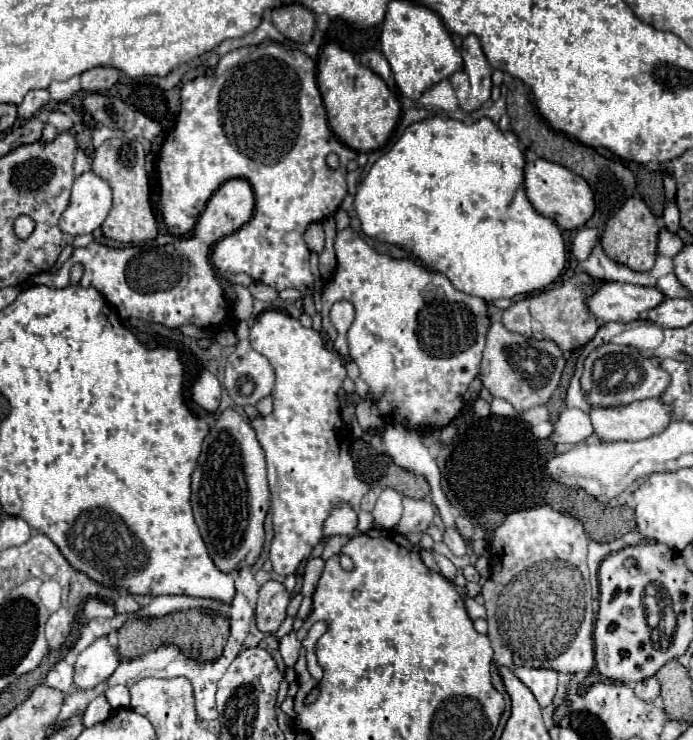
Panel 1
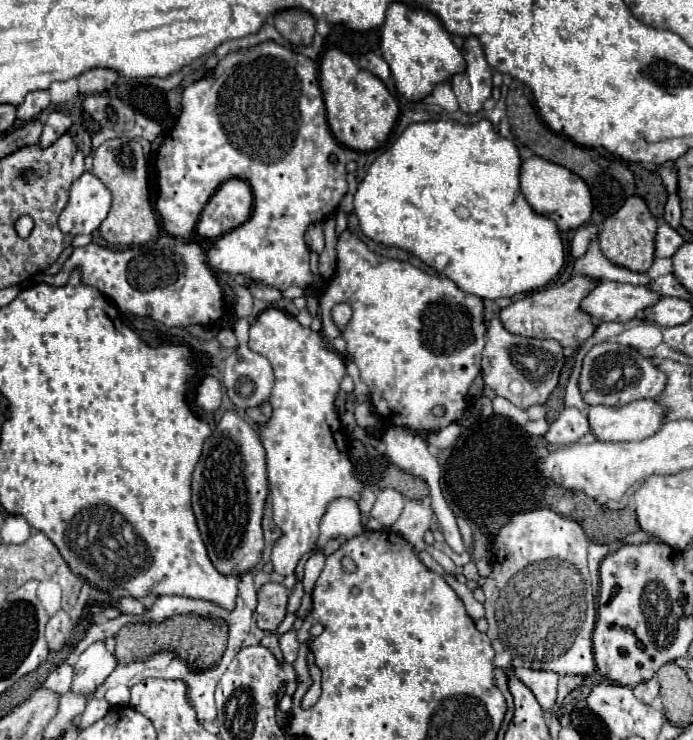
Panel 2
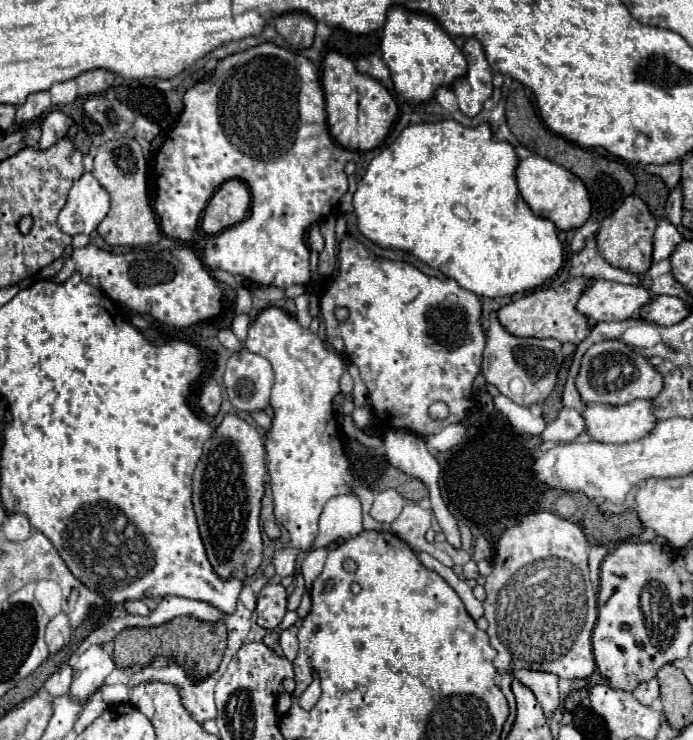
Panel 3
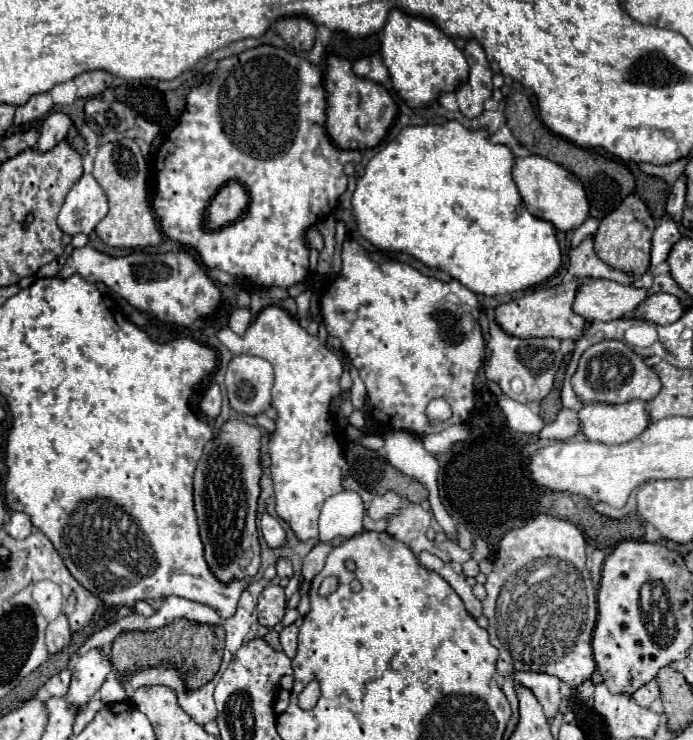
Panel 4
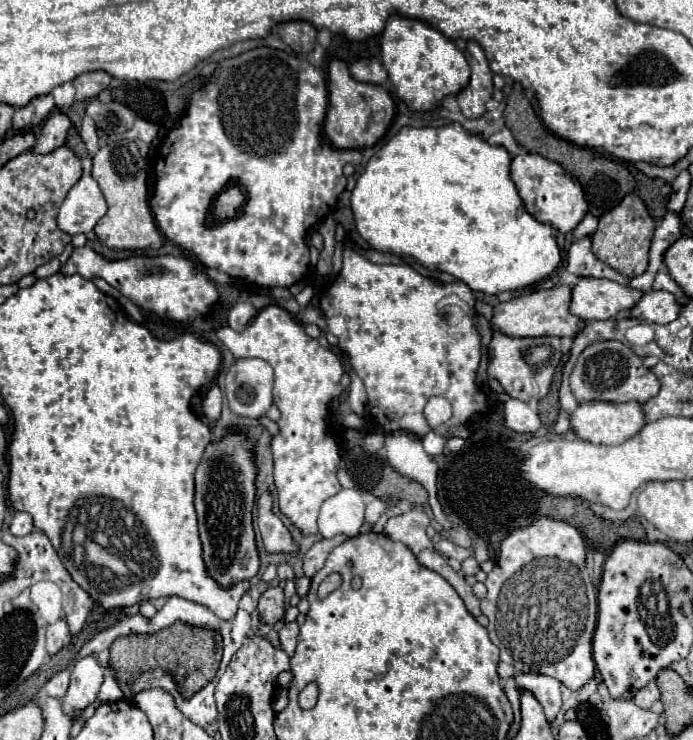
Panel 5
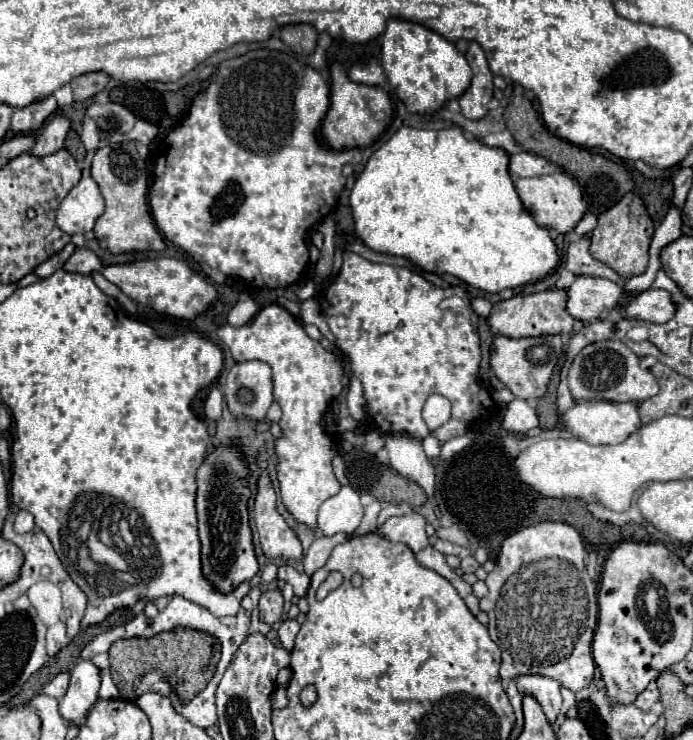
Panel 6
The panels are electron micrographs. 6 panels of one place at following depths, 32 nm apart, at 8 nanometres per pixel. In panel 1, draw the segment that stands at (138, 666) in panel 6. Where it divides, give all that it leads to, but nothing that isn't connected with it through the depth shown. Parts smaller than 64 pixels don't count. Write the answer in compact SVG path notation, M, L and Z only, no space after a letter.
M190 610L190 612L176 612L176 614L168 614L160 620L128 620L120 630L118 630L118 648L116 652L120 654L120 660L134 660L140 658L142 654L148 654L160 646L178 646L182 650L184 656L190 658L202 658L198 662L208 662L208 660L216 660L228 640L228 630L230 630L230 622L224 616L218 614L204 614L198 610Z

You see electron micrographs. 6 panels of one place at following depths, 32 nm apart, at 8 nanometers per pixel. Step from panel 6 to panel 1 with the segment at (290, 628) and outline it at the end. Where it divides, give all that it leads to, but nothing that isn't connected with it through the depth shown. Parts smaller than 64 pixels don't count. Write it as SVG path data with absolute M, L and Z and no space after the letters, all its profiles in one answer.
M294 632L286 634L286 636L280 640L280 652L282 652L282 658L284 658L286 666L294 666L294 664L296 664L300 646L302 646L302 644L296 640L296 634L294 634Z

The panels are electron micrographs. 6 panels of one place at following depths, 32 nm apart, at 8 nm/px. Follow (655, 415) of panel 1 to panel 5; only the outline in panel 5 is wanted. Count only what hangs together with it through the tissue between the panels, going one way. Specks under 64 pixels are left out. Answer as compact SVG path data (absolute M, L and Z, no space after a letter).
M582 402L574 412L570 412L570 426L578 438L588 440L592 444L620 444L642 430L644 426L642 404L640 402L624 402L624 404Z

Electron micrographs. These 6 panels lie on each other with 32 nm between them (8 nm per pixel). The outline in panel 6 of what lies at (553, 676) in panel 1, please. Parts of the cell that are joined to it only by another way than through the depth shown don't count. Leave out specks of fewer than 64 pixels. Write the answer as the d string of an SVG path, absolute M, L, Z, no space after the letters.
M530 674L530 676L516 678L516 688L522 696L532 696L542 706L550 724L556 722L560 706L562 706L560 684L556 680L546 678L546 676Z

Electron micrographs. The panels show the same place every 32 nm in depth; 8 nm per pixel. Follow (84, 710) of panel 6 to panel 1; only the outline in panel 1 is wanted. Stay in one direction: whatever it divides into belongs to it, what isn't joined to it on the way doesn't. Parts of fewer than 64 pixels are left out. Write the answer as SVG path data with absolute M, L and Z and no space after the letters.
M98 638L90 644L74 666L74 690L90 690L102 684L120 664L116 650L108 644L108 638Z

